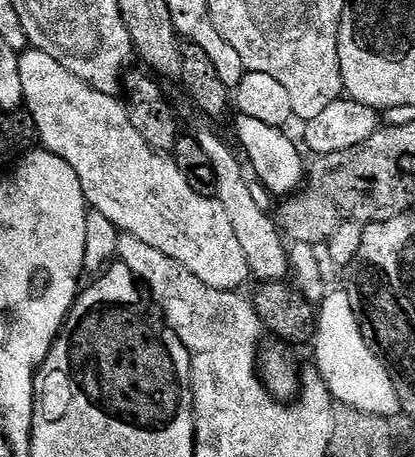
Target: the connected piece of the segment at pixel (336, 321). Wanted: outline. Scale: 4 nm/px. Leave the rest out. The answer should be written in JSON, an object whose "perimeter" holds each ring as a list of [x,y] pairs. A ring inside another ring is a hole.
{"perimeter":[[[331,289],[316,314],[316,329],[312,339],[316,369],[330,390],[335,403],[351,406],[365,414],[375,414],[387,420],[399,413],[396,388],[384,364],[368,348],[360,324],[350,307],[350,295],[345,289]]]}

